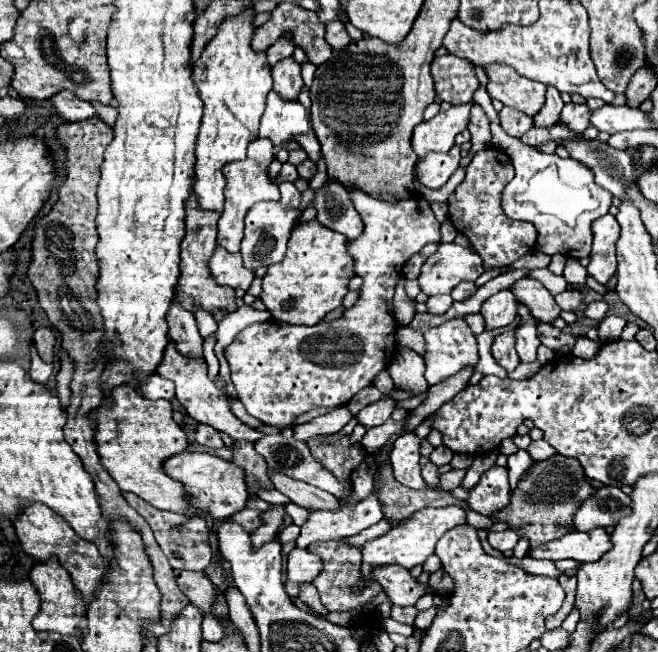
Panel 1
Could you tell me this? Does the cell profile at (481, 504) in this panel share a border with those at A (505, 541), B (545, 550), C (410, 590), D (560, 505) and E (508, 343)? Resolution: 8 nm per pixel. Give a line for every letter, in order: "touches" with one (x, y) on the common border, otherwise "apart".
A: apart
B: apart
C: apart
D: touches (504, 507)
E: apart

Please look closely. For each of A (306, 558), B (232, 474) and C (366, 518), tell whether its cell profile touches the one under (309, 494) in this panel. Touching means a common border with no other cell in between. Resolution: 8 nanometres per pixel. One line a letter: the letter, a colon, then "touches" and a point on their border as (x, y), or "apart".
A: apart
B: apart
C: touches (327, 509)

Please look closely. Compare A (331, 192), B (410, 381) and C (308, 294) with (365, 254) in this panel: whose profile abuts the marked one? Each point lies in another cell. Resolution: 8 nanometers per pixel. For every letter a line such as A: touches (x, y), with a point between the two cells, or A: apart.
A: touches (356, 211)
B: touches (392, 358)
C: touches (351, 258)

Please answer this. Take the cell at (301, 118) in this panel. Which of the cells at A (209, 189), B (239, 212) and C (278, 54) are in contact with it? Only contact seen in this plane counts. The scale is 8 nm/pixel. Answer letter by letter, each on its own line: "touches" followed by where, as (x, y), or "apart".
A: touches (262, 112)
B: touches (268, 139)
C: apart

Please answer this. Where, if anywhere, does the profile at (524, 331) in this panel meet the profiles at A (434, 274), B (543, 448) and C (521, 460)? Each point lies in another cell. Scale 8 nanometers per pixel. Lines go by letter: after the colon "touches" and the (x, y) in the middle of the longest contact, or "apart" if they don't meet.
A: apart
B: apart
C: apart

